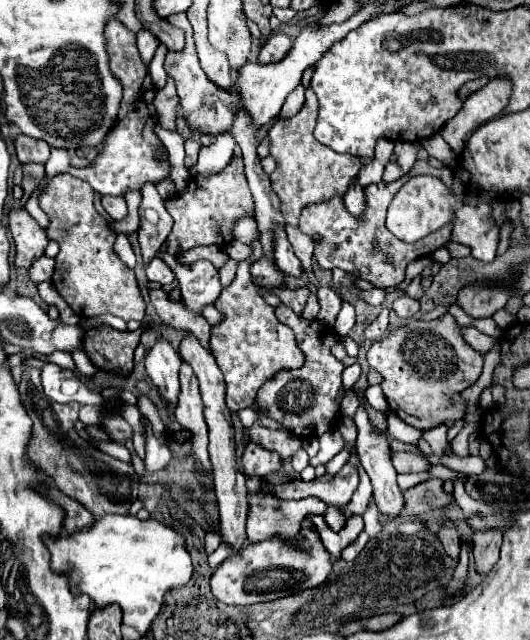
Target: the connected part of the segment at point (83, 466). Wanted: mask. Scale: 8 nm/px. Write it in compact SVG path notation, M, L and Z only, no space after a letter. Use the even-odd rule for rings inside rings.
M25 367L23 379L19 383L19 391L23 395L23 403L35 427L29 455L41 467L41 471L57 485L61 493L79 501L83 507L87 507L95 519L101 519L107 513L129 515L131 503L135 501L135 493L139 487L139 477L129 463L123 463L95 449L93 445L89 445L85 439L79 437L73 423L79 419L81 405L79 403L61 405L61 403L49 401L41 393L43 387L39 379L39 369L31 369L31 367Z

